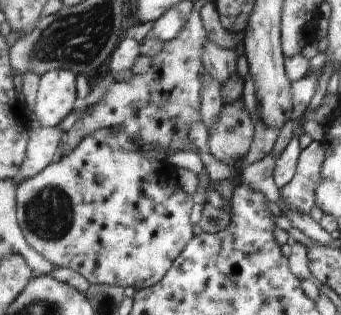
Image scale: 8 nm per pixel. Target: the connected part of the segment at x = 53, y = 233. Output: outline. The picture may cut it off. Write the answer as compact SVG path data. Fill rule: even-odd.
M109 129L98 130L94 135L88 136L70 155L52 162L40 175L27 180L19 179L18 215L30 245L54 262L56 267L75 269L91 284L108 284L125 288L133 286L137 290L143 290L144 288L153 288L154 285L164 280L188 244L197 236L192 225L192 209L196 202L189 193L184 191L182 181L179 180L179 168L172 164L168 158L163 160L148 159L144 155L144 148L138 147L135 151L124 151L123 144L124 142L118 135L112 134Z

